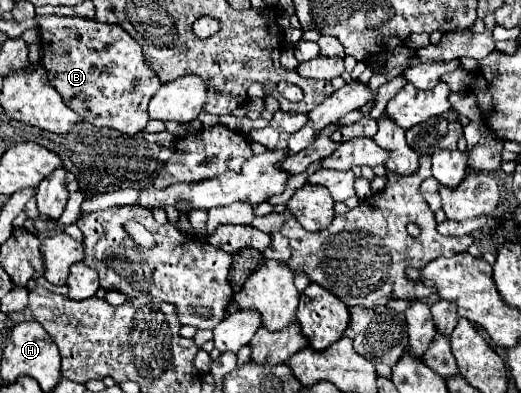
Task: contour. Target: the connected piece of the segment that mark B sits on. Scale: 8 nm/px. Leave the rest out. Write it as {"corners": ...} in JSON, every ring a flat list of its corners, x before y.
{"corners":[[39,16,39,30,43,48,41,62,49,70,51,86,61,94,67,106,71,106,83,120,91,122,93,126,107,126,129,136,141,132,147,126,147,104,159,90,161,80,157,72,147,66,143,48,135,38,131,38,117,24,97,22,95,18,83,16]]}

